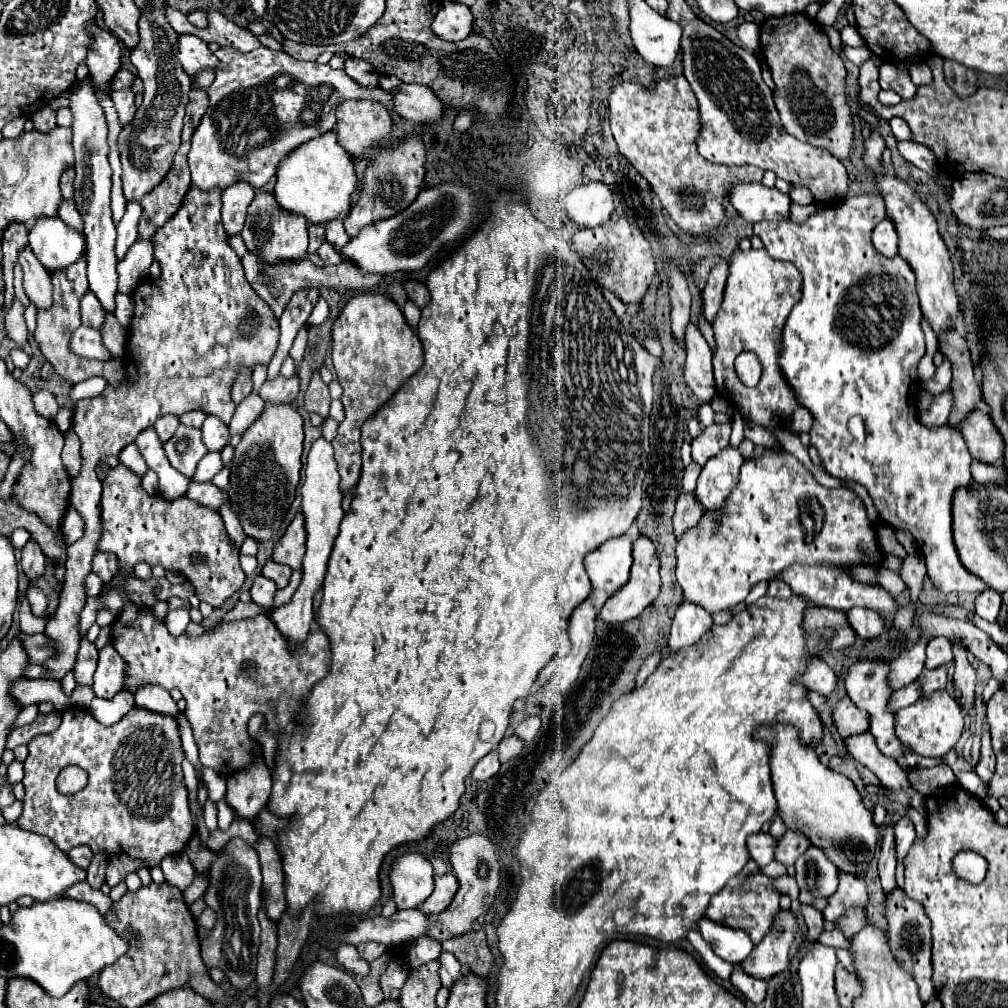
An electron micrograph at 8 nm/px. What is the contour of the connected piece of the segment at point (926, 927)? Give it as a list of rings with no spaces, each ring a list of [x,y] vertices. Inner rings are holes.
[[[895,887],[895,891],[891,891],[885,899],[885,919],[887,919],[887,937],[889,937],[891,953],[895,961],[913,975],[913,979],[919,985],[919,995],[927,1003],[935,995],[933,981],[931,981],[931,973],[933,973],[931,969],[931,921],[923,905],[907,897],[907,893],[899,887]]]

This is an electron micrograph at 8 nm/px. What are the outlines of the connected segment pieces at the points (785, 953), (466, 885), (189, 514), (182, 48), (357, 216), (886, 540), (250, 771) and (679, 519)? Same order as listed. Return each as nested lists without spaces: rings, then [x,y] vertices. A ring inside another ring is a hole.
[[[779,909],[771,929],[761,939],[761,943],[755,945],[753,953],[741,963],[741,967],[757,979],[769,979],[775,973],[787,969],[791,961],[791,945],[797,937],[797,929],[799,927],[793,911]]]
[[[481,833],[469,835],[469,837],[453,843],[451,865],[453,865],[453,875],[459,879],[459,891],[457,891],[453,903],[449,905],[449,909],[445,909],[439,915],[431,915],[433,929],[429,931],[429,935],[437,941],[445,941],[449,937],[469,933],[473,927],[473,921],[493,905],[493,899],[495,899],[495,895],[499,891],[499,883],[501,883],[499,847]]]
[[[125,465],[109,469],[107,477],[103,479],[101,517],[103,537],[99,541],[99,549],[113,551],[119,557],[119,575],[113,577],[101,595],[87,599],[79,621],[81,635],[85,635],[95,623],[99,611],[109,609],[115,617],[119,617],[119,611],[131,605],[131,599],[123,589],[123,575],[133,575],[137,563],[149,563],[151,567],[161,565],[167,571],[179,571],[195,585],[197,597],[215,607],[221,607],[223,601],[243,585],[245,573],[231,547],[231,539],[227,537],[219,513],[185,495],[173,501],[159,495],[149,495],[141,487],[141,477]]]
[[[193,35],[179,37],[179,61],[189,77],[197,77],[201,71],[213,71],[219,67],[219,59],[209,51],[207,43]]]
[[[407,137],[399,147],[381,151],[377,157],[373,157],[371,165],[365,171],[359,201],[351,207],[349,215],[345,217],[347,235],[357,237],[365,225],[375,223],[379,219],[389,219],[407,209],[423,187],[423,173],[425,173],[423,163],[425,163],[425,147],[419,137]]]
[[[879,523],[879,525],[875,525],[875,533],[877,533],[877,541],[879,541],[879,545],[881,545],[881,551],[893,553],[893,555],[897,555],[897,557],[901,557],[901,559],[907,557],[907,551],[905,551],[903,545],[897,541],[893,527],[889,527],[889,525],[885,525],[885,523]]]
[[[257,759],[241,773],[227,777],[225,799],[243,819],[253,821],[257,813],[269,803],[271,785],[273,781],[267,765]]]
[[[681,493],[677,499],[675,515],[673,515],[675,535],[681,535],[689,527],[697,525],[701,515],[703,515],[703,509],[699,509],[699,501],[695,501],[695,493]]]

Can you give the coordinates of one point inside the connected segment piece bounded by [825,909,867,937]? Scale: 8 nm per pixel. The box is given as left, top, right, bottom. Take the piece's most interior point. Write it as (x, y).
(852, 921)

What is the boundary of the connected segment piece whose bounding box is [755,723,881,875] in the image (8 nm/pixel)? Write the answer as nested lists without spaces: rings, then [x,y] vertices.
[[[777,723],[773,727],[761,727],[755,737],[771,743],[773,791],[777,797],[777,811],[787,829],[805,833],[811,845],[825,849],[827,857],[841,871],[849,871],[853,875],[863,871],[869,865],[869,857],[875,857],[881,827],[871,817],[873,813],[865,807],[853,781],[823,765],[813,747],[803,747],[793,725]]]

